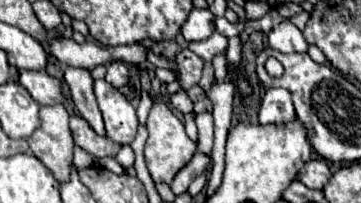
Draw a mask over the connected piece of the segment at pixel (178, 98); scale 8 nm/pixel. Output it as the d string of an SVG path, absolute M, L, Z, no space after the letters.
M180 90L179 92L173 94L170 100L172 106L183 114L188 114L194 111L194 103L190 100L184 90Z

